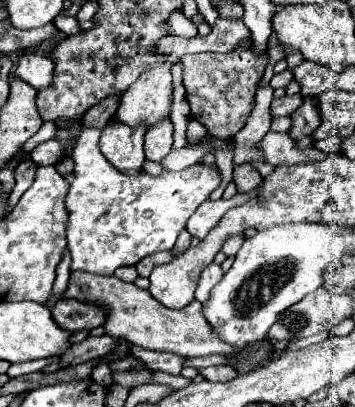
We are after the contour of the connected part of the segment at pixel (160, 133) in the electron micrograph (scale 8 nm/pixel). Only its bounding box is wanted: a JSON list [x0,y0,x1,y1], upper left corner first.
[145,120,173,162]

